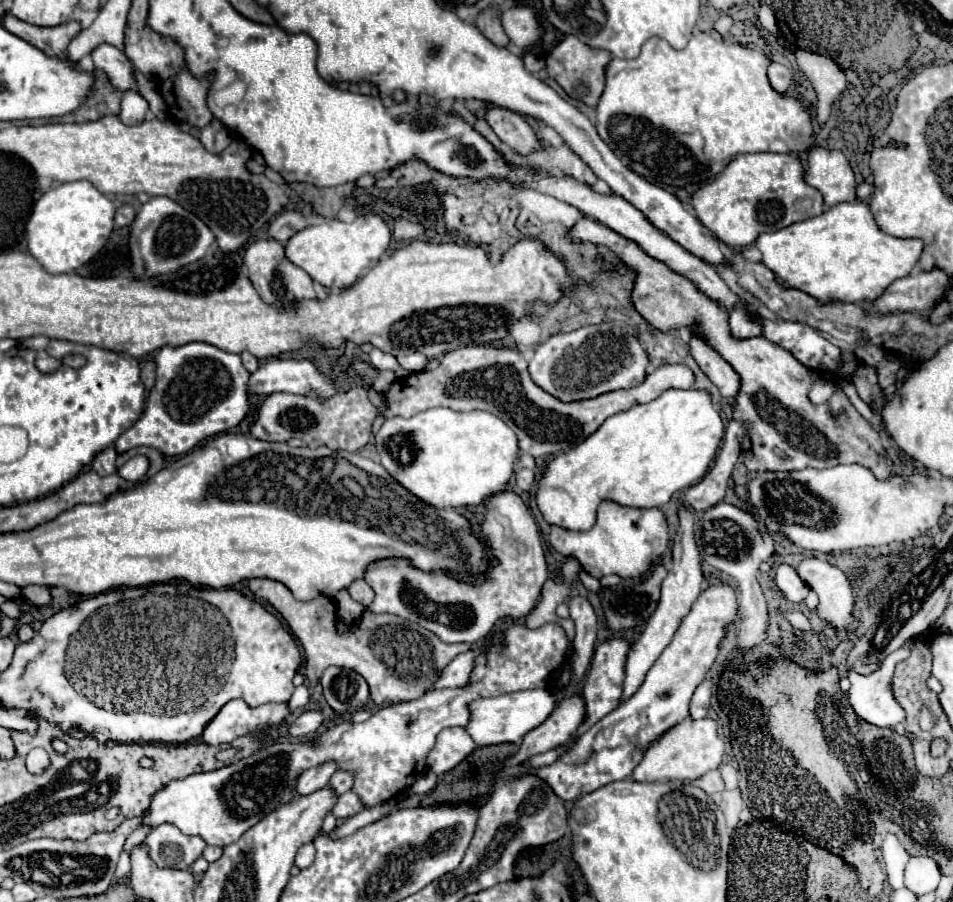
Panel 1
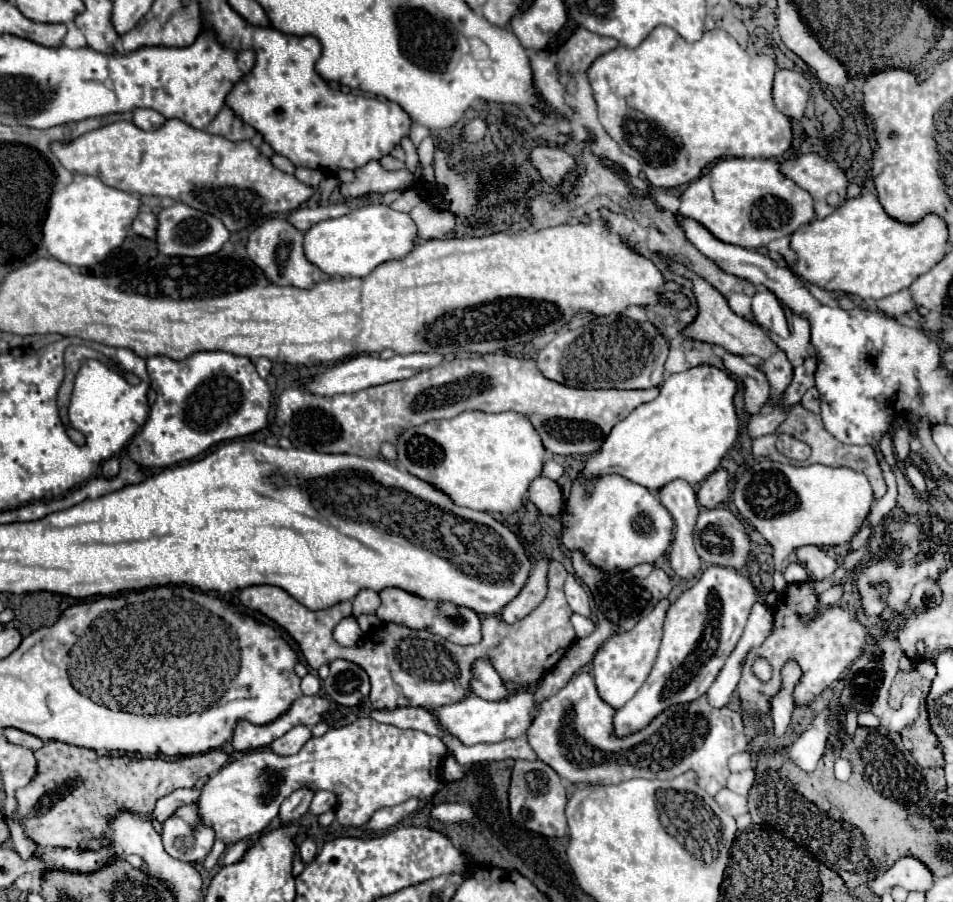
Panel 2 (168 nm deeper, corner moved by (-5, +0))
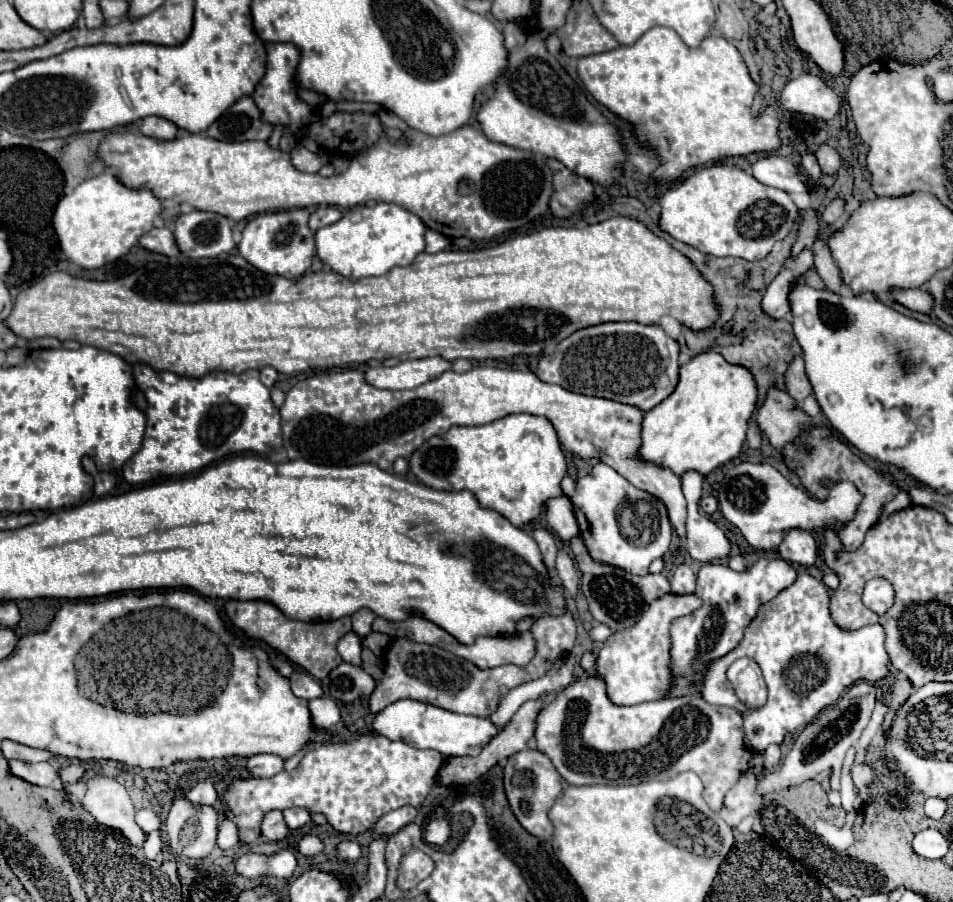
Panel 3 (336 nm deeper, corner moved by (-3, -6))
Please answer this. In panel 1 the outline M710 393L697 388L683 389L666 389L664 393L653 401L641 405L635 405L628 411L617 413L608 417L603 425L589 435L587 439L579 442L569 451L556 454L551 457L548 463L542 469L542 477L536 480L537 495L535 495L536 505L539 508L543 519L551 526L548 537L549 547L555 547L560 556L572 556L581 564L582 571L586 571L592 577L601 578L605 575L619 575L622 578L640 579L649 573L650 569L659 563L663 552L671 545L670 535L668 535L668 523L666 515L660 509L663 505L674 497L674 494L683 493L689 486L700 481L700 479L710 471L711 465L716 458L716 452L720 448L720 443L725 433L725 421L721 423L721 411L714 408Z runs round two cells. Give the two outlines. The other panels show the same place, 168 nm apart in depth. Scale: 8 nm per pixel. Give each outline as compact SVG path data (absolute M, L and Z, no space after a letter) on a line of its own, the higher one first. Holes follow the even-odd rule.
M697 388L666 389L653 401L635 405L628 411L608 417L603 425L569 451L551 457L542 469L542 477L536 480L536 505L543 519L550 526L583 532L589 531L597 521L598 505L611 501L620 507L632 509L661 508L689 486L700 481L710 471L716 452L725 433L725 421L721 423L721 411L714 408L710 393Z
M602 501L598 505L597 521L589 531L574 532L556 526L551 526L550 530L549 547L555 547L561 557L575 557L582 571L598 579L611 573L630 580L645 577L671 545L662 509L632 509L611 501Z

